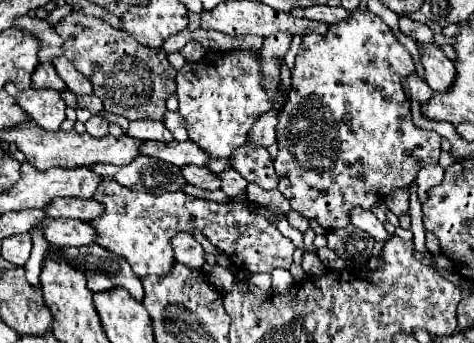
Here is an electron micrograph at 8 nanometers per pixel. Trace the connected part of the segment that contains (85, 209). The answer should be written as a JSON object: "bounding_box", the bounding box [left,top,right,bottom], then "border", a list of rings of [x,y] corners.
{"bounding_box":[46,199,104,223],"border":[[[54,199],[54,203],[50,203],[46,211],[54,219],[70,217],[88,223],[92,219],[98,219],[104,213],[104,205],[98,203],[96,199]]]}

